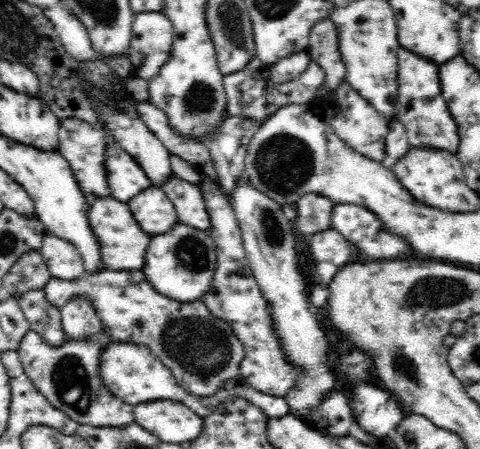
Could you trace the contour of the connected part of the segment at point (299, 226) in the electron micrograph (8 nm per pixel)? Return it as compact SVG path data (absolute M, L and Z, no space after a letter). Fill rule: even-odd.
M321 194L302 195L294 204L296 217L292 219L295 231L304 234L319 233L331 228L331 211L334 204Z

